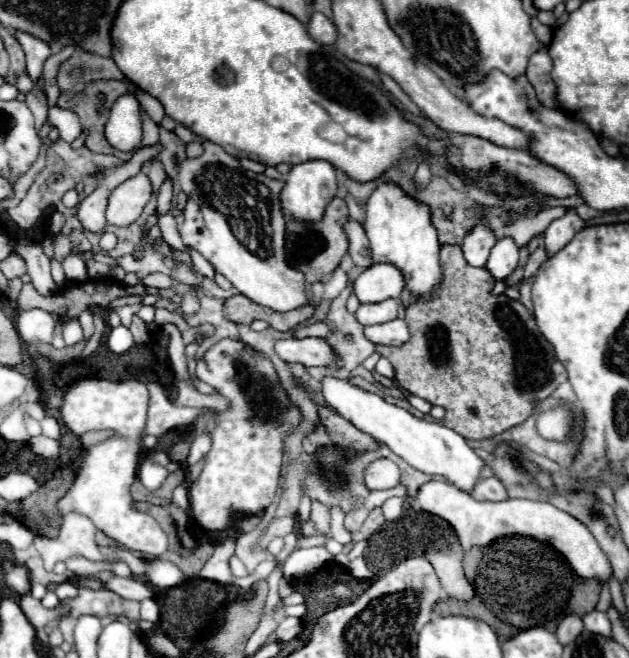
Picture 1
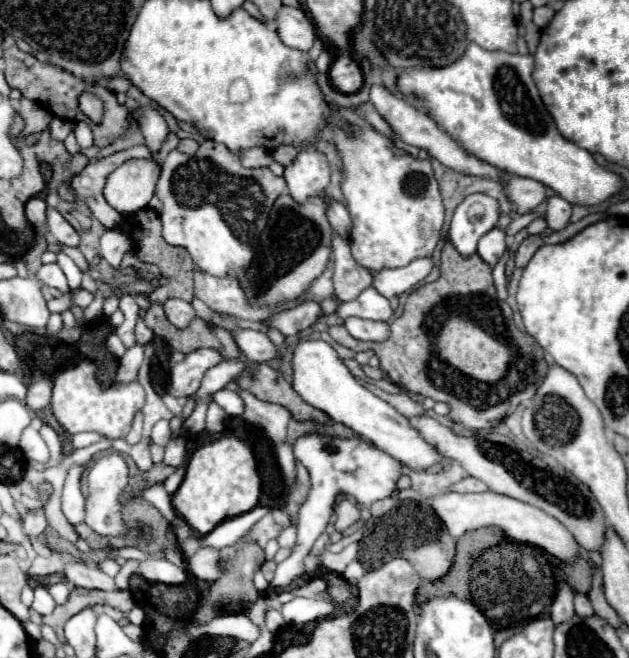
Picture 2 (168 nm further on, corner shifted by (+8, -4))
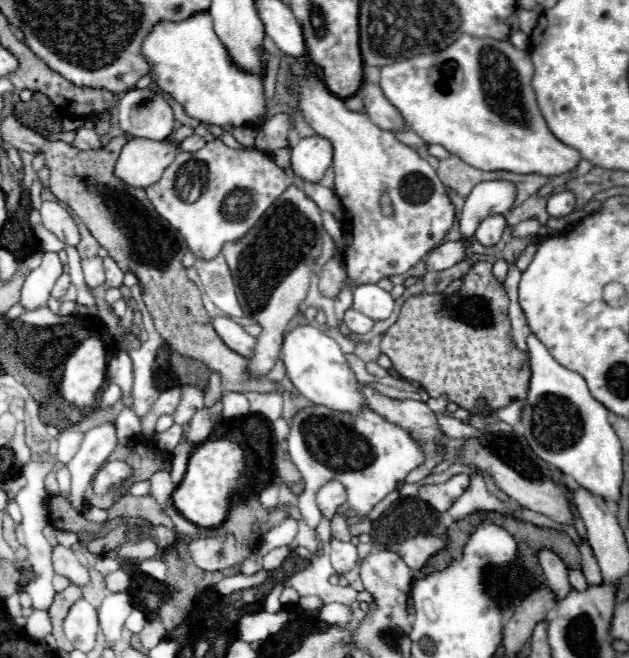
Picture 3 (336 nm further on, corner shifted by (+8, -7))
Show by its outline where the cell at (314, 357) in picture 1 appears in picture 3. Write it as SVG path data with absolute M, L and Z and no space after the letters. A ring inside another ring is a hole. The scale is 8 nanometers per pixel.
M214 318L212 324L228 348L232 348L234 352L246 358L254 356L256 338L250 336L240 324L236 324L232 318Z

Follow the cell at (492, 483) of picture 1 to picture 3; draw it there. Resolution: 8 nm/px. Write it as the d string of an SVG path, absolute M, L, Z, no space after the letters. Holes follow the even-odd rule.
M458 474L454 478L450 478L444 484L436 484L436 486L422 486L420 488L420 498L426 500L432 508L436 508L438 512L446 512L448 506L466 492L466 488L470 486L470 478L466 474Z

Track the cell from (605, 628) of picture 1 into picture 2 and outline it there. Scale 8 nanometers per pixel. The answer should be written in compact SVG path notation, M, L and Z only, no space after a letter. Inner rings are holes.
M580 591L574 593L574 607L576 607L576 613L582 615L582 617L594 615L594 609L592 609L592 605L590 605L586 593L580 593Z

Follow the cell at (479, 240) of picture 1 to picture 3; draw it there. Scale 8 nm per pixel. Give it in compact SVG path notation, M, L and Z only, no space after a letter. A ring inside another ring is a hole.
M494 180L494 182L480 182L468 194L466 204L460 216L460 234L464 240L474 238L480 222L494 214L506 214L512 208L516 196L516 188L512 182Z

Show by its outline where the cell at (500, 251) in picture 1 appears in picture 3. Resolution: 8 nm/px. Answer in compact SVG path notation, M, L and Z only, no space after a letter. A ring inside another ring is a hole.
M498 214L498 216L492 216L492 218L486 218L486 220L478 226L474 238L476 238L484 248L492 248L492 246L496 246L498 240L502 238L504 228L506 228L504 216L500 216L500 214Z

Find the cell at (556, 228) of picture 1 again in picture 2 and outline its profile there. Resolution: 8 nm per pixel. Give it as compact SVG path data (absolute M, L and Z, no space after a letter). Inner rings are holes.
M552 195L546 199L548 207L546 207L546 221L548 221L548 227L552 231L560 231L568 225L568 219L570 219L570 213L572 213L572 205L562 199L560 195Z

